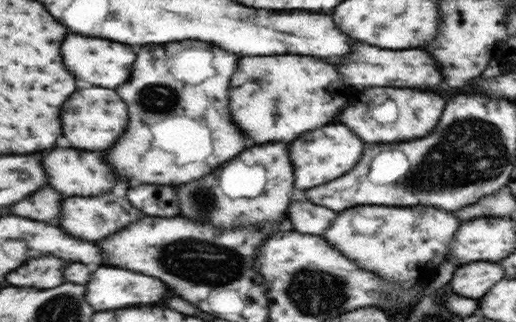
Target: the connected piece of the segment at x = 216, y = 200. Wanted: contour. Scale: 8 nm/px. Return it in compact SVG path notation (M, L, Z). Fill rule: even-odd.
M276 142L270 146L254 146L250 150L244 150L238 158L242 158L250 166L260 164L266 168L264 192L256 198L236 198L234 200L223 192L222 188L218 188L220 186L220 178L218 178L220 170L214 170L210 176L204 176L196 182L190 182L190 184L184 184L178 188L178 202L180 202L182 216L208 226L216 226L216 228L246 228L246 226L254 226L254 224L282 222L284 210L288 206L288 198L292 198L290 196L290 192L292 192L292 164L288 160L286 144Z

